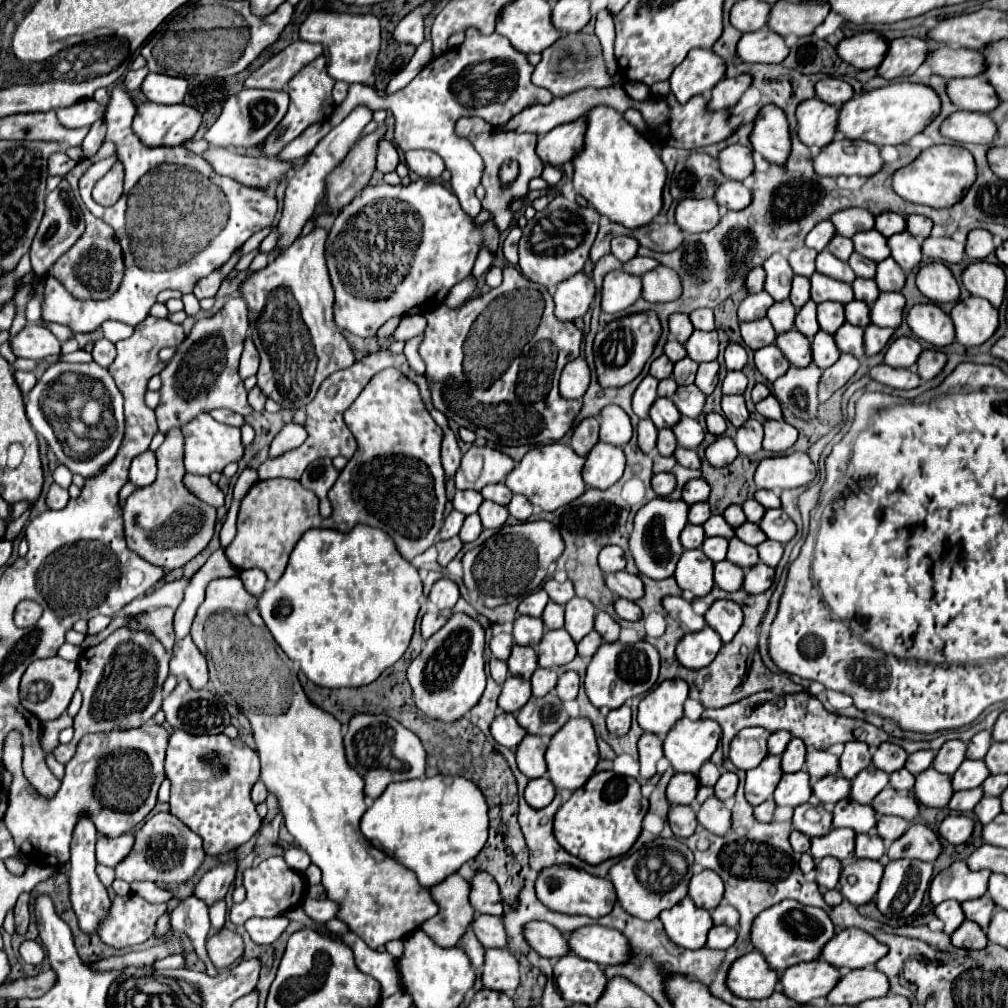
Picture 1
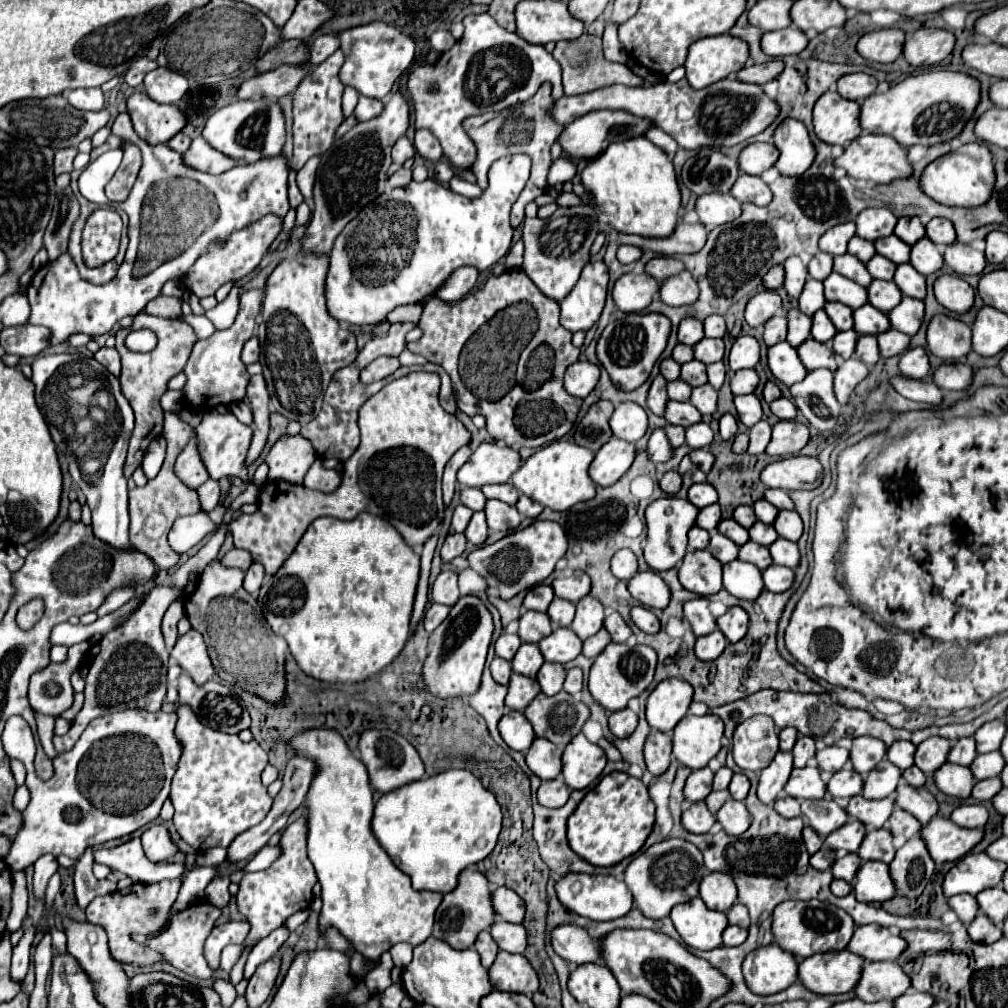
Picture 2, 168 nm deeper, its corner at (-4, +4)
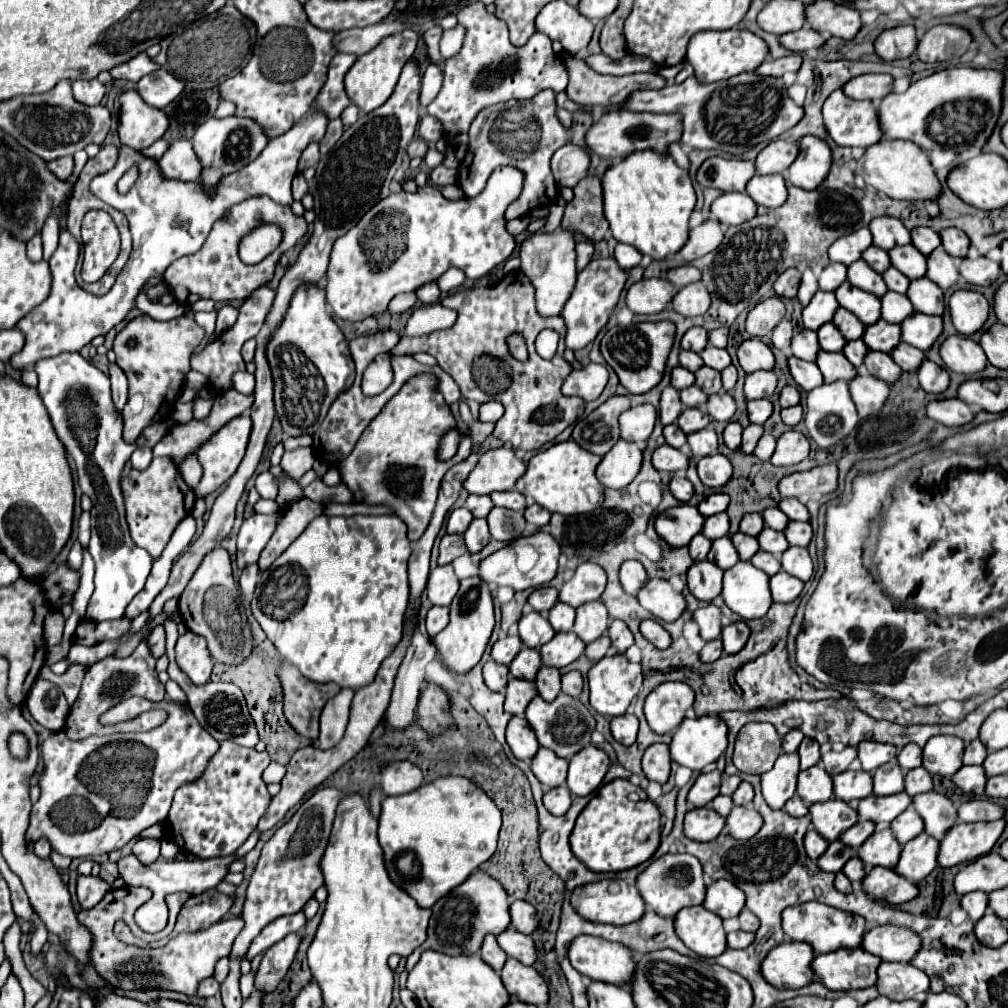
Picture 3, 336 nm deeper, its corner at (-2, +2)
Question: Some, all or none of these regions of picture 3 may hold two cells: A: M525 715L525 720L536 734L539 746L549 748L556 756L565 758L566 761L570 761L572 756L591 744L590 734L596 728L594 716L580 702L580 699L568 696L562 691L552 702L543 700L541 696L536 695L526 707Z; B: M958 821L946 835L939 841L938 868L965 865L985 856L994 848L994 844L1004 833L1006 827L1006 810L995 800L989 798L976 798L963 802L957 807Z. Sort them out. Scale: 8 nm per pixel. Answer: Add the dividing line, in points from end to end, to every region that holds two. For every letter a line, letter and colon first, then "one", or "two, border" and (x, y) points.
A: one
B: two, border (1004, 819), (998, 818), (988, 821), (959, 823)

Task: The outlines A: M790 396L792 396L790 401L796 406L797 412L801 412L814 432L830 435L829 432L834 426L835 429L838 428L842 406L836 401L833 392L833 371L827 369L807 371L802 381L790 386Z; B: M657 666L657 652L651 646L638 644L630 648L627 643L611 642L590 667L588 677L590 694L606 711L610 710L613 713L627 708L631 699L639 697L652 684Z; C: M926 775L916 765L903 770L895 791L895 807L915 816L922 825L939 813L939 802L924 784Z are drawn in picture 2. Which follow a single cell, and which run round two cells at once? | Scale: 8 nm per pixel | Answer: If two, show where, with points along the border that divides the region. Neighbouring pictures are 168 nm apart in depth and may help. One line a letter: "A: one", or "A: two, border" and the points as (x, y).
A: one
B: one
C: two, border (901, 779), (903, 778), (910, 785), (924, 787)

